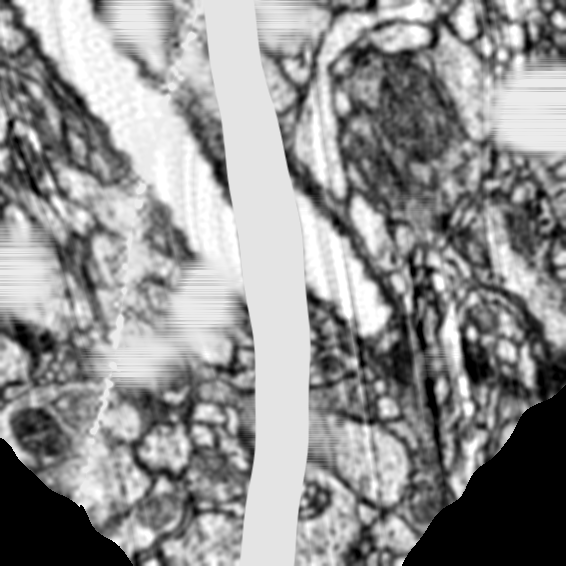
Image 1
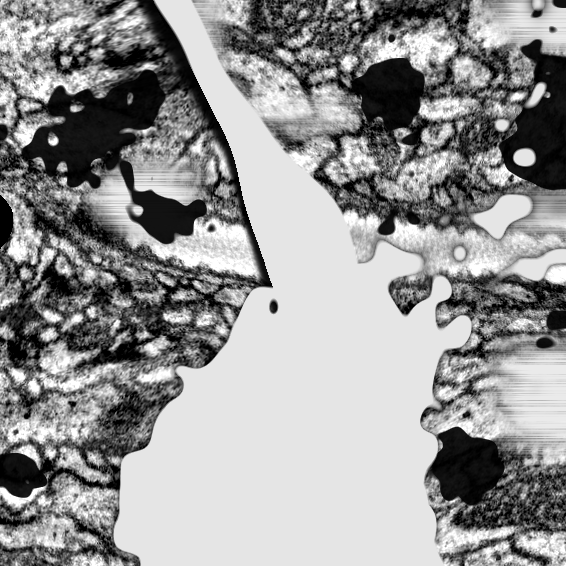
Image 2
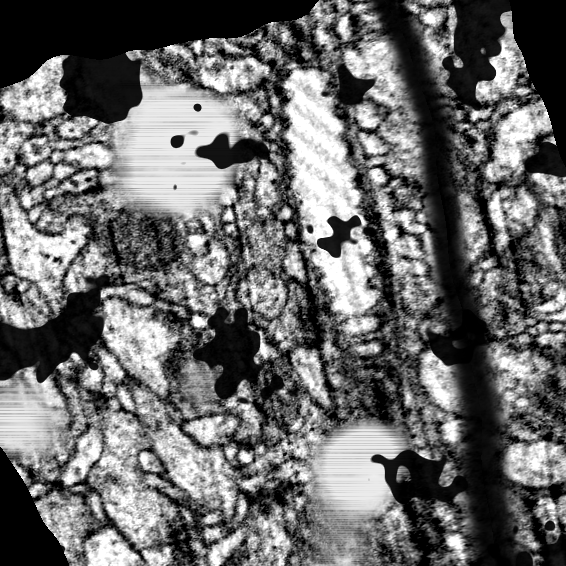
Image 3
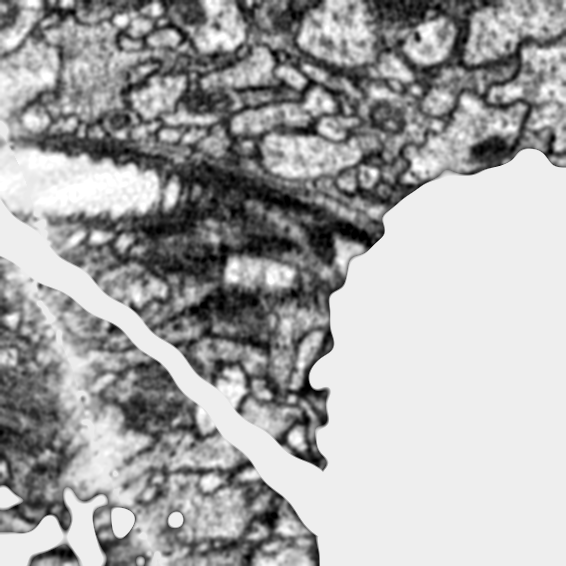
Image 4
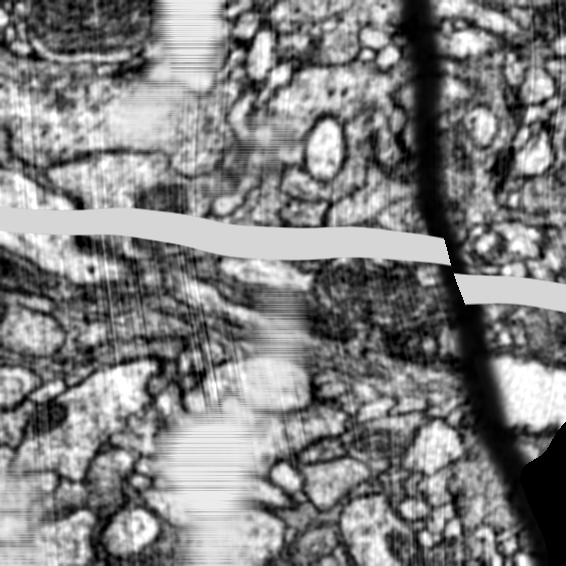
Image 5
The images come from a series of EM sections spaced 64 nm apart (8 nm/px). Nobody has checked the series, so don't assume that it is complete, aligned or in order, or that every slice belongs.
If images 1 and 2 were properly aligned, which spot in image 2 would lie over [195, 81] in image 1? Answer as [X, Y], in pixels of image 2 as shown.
[462, 298]

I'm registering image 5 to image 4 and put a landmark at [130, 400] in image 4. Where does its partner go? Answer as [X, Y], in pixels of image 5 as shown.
[395, 143]

